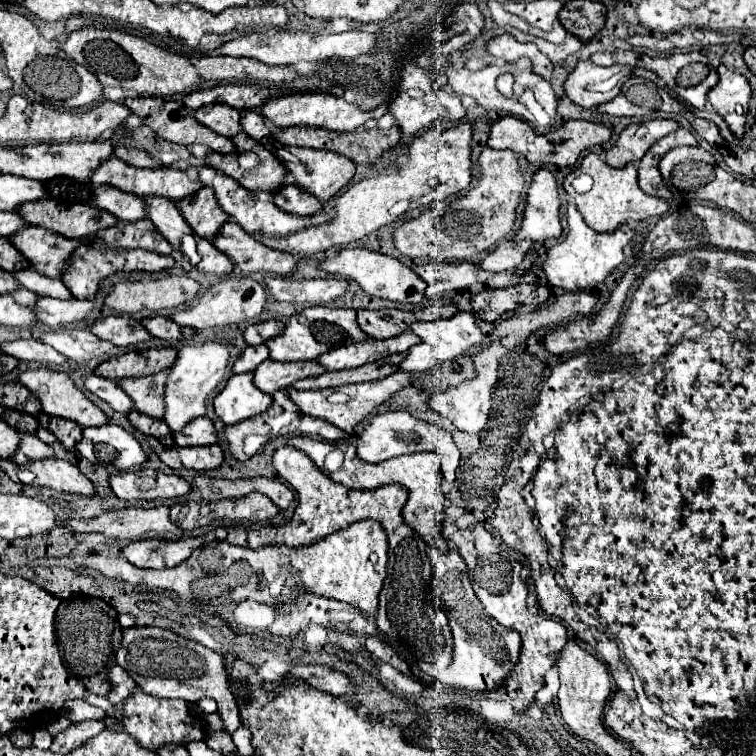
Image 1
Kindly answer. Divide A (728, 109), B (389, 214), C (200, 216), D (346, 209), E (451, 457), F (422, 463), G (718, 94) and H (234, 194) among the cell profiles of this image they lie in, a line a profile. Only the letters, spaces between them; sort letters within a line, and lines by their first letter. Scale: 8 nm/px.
A G
B D
C
E
F
H

